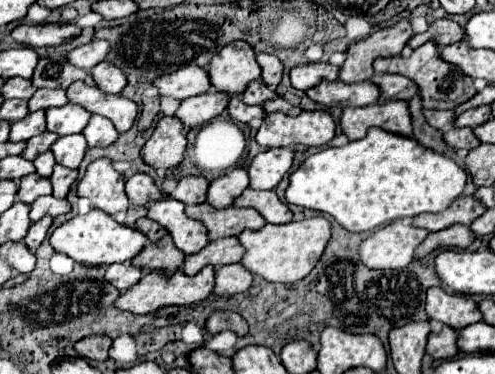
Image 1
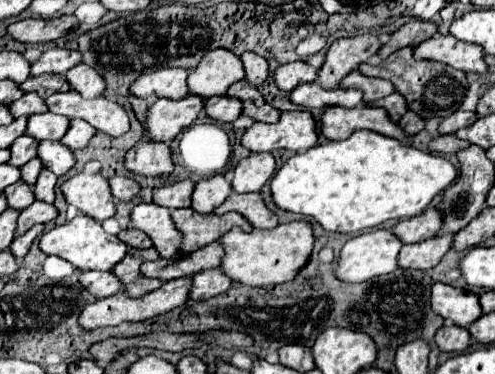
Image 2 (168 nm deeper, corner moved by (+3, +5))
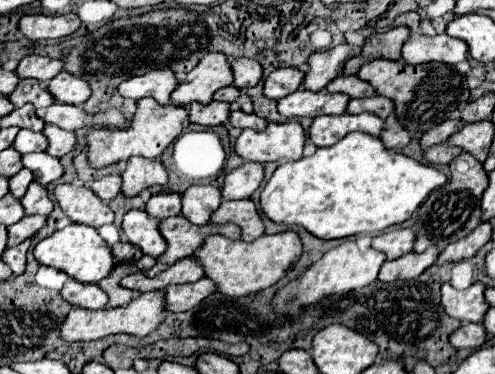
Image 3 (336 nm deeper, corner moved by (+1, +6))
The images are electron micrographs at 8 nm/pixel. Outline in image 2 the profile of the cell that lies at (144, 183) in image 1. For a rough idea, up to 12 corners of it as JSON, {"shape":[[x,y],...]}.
{"shape":[[110,177],[112,197],[130,201],[140,185],[130,177]]}

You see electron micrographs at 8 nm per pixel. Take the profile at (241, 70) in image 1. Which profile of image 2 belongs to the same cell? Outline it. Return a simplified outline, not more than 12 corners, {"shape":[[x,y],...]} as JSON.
{"shape":[[226,49],[208,51],[190,71],[190,95],[224,97],[244,79],[242,61]]}

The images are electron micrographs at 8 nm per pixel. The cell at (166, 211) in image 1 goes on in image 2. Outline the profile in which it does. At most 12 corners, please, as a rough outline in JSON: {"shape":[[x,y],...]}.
{"shape":[[132,209],[130,225],[152,239],[160,257],[178,251],[178,229],[168,209]]}

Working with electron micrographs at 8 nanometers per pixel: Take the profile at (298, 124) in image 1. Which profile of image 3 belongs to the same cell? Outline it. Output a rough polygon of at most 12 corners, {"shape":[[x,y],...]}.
{"shape":[[298,120],[242,130],[236,154],[252,162],[300,160]]}

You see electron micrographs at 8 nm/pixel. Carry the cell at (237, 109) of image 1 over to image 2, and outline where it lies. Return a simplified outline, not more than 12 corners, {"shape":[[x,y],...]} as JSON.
{"shape":[[232,97],[206,99],[204,111],[214,121],[236,121],[242,103]]}

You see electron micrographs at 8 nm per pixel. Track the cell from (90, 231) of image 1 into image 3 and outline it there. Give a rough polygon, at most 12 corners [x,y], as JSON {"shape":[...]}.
{"shape":[[70,224],[34,256],[80,282],[100,282],[116,258],[96,228]]}

